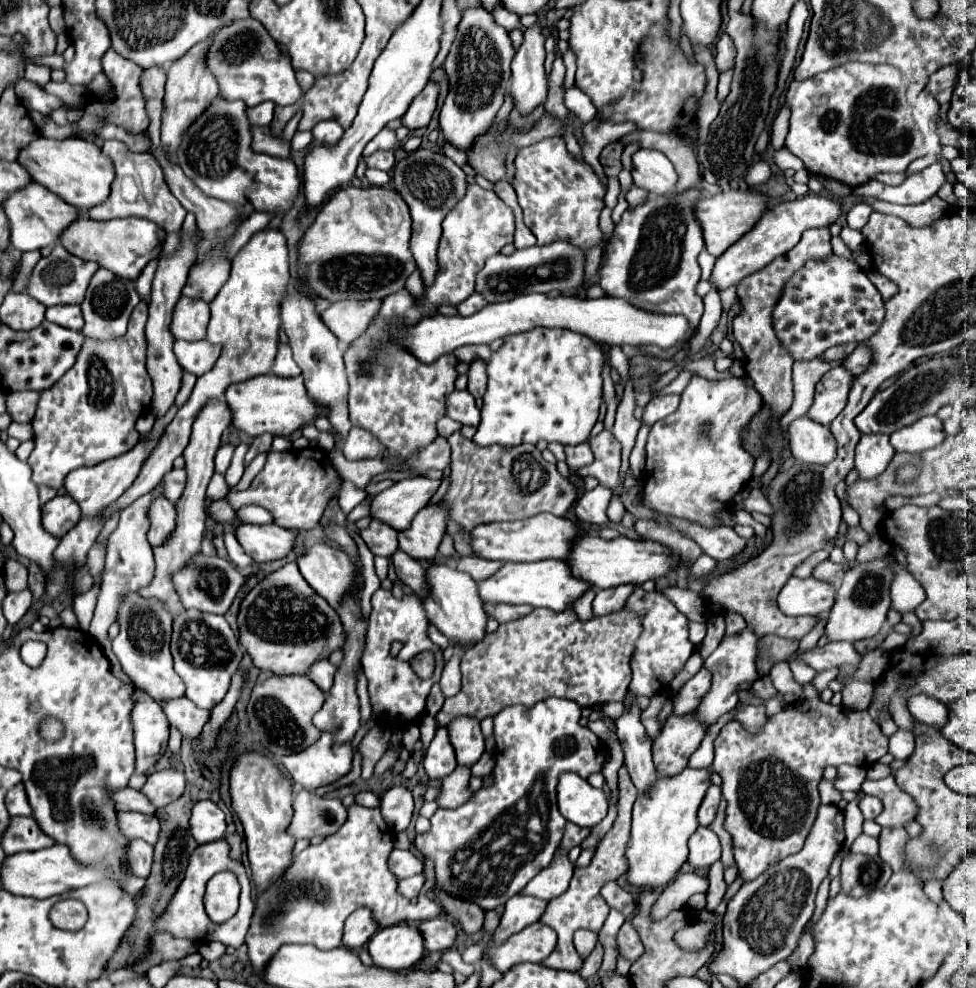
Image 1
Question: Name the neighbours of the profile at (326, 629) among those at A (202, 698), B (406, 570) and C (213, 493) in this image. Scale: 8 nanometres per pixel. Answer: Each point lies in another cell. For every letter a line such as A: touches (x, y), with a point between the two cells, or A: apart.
A: touches (240, 644)
B: apart
C: apart

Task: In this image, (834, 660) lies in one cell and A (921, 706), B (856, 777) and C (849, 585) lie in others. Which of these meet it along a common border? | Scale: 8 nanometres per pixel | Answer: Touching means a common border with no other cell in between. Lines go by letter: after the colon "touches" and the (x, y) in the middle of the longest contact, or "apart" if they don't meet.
A: apart
B: apart
C: touches (842, 640)

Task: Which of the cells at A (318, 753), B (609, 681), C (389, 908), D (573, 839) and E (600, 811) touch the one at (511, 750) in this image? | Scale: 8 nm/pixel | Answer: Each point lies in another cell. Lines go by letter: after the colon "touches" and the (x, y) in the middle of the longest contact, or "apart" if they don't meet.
A: apart
B: touches (540, 700)
C: touches (434, 870)
D: touches (562, 836)
E: touches (556, 790)

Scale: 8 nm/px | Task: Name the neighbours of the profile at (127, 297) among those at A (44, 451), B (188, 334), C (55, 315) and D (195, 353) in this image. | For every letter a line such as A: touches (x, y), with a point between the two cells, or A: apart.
A: touches (121, 334)
B: apart
C: touches (83, 318)
D: apart

